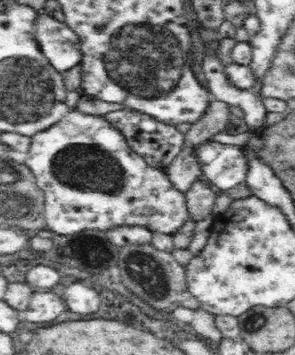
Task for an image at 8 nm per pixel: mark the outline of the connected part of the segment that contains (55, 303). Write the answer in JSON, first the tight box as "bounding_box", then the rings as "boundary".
{"bounding_box":[21,292,66,323],"boundary":[[[33,292],[28,307],[22,311],[21,319],[30,323],[52,323],[66,311],[66,303],[54,292]]]}

